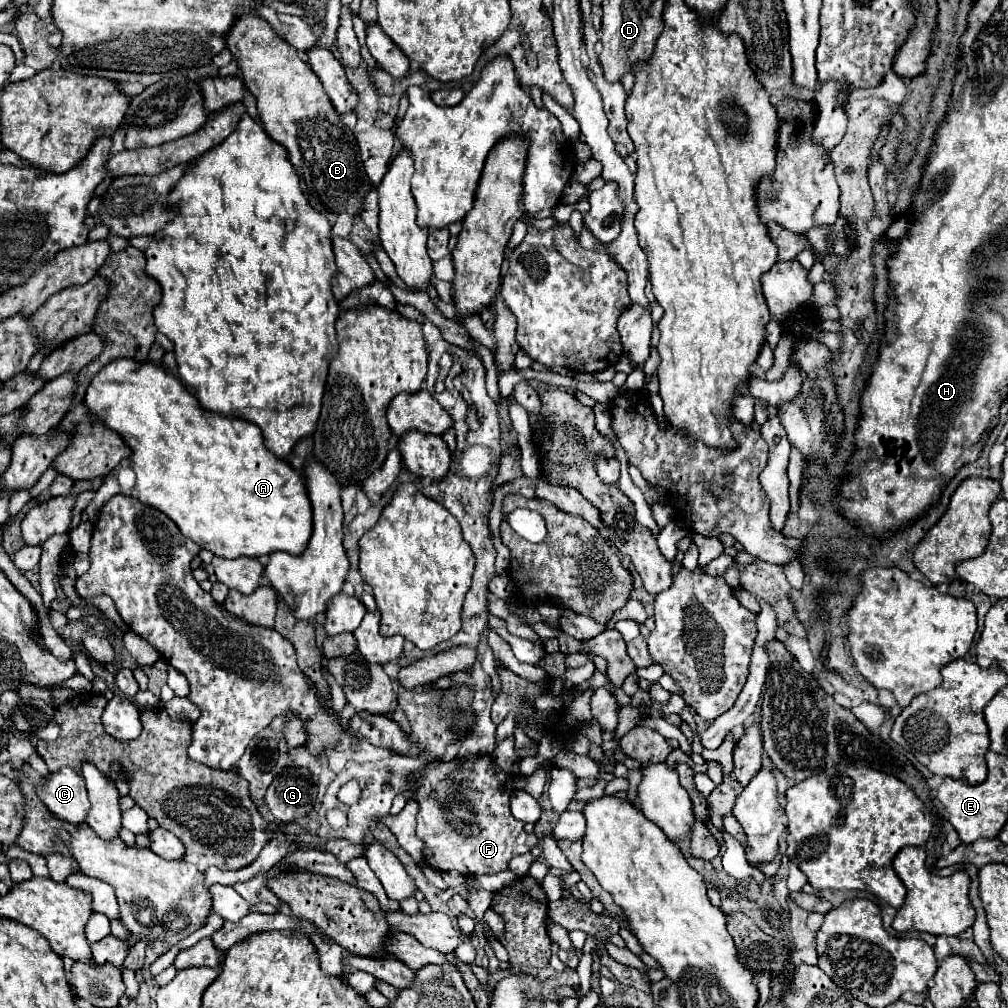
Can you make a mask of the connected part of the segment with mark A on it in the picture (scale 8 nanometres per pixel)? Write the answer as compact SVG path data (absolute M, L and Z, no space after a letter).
M125 357L105 365L89 383L83 403L89 413L105 427L123 437L131 449L131 457L121 467L131 467L137 475L131 497L169 515L185 537L201 549L209 549L217 557L259 557L273 551L299 555L311 537L313 517L305 481L283 461L265 449L257 425L205 411L195 393L191 393L165 367L151 361L129 361Z

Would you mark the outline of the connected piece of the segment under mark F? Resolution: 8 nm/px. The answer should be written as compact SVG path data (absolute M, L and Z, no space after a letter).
M491 755L483 757L455 757L451 761L435 761L433 767L425 765L419 767L415 773L411 773L409 783L417 789L415 801L419 803L417 813L417 837L423 841L423 857L425 863L439 871L459 871L463 877L471 875L483 875L483 873L499 873L509 869L509 861L521 853L529 853L531 847L539 843L539 839L533 833L525 833L523 823L517 821L511 815L509 809L509 791L505 787L505 781L511 779L509 773L505 773Z

